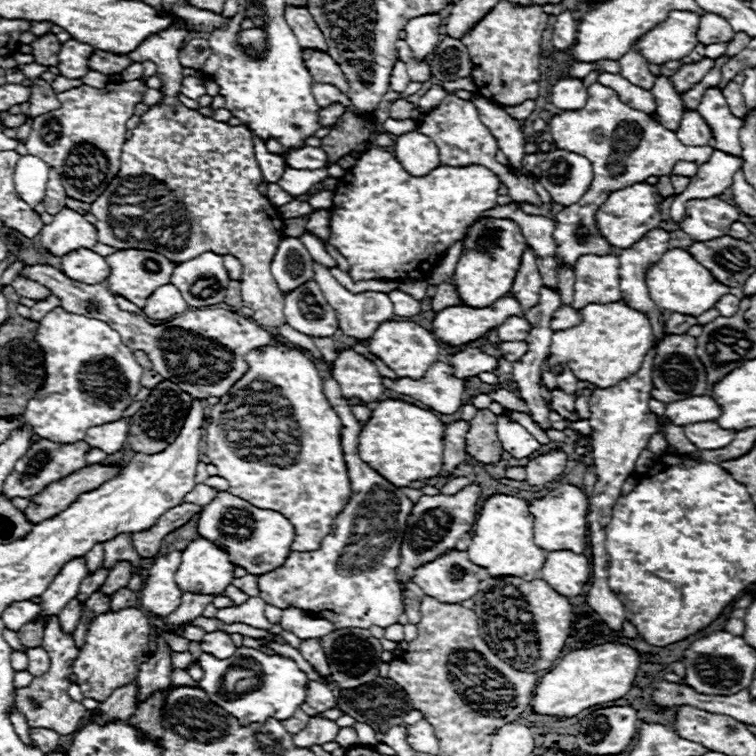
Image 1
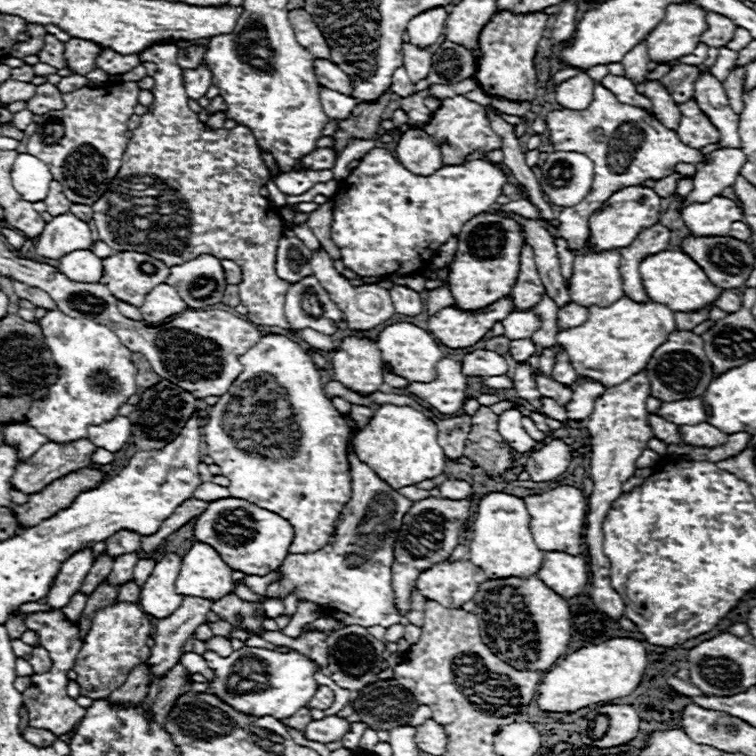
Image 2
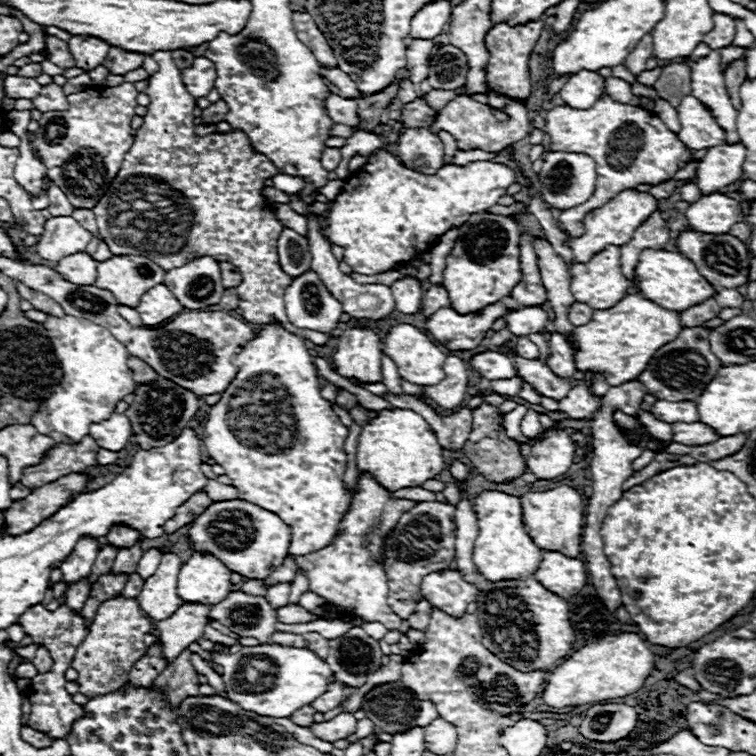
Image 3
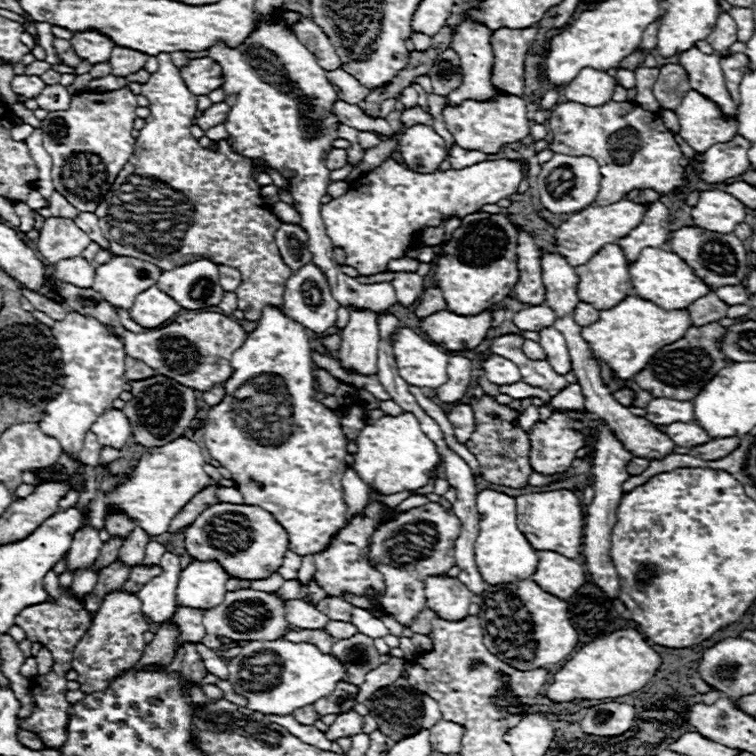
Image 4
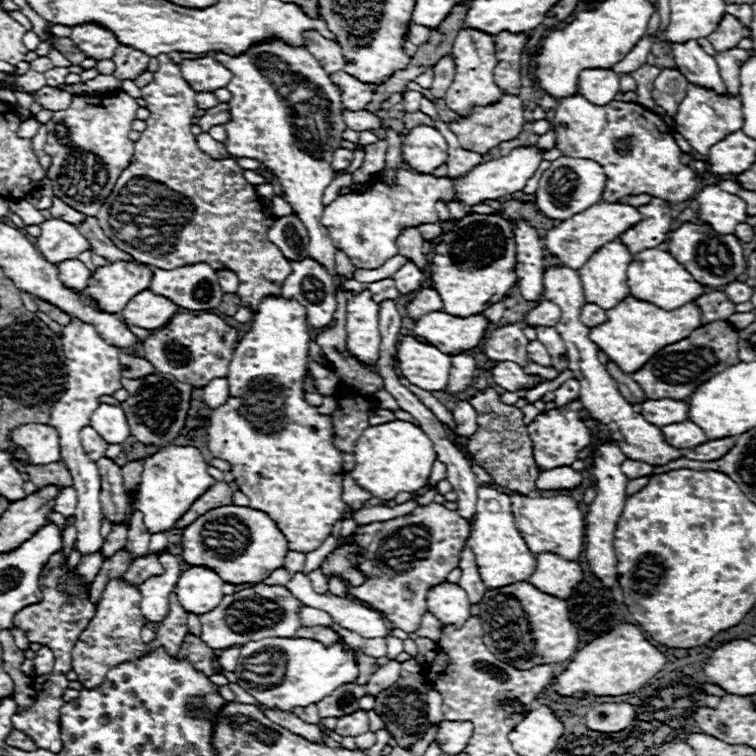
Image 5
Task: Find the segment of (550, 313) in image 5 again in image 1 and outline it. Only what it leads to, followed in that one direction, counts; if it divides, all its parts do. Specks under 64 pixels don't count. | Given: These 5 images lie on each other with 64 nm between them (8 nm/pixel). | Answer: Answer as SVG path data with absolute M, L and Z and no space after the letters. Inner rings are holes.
M510 316L498 326L498 340L500 342L514 342L514 340L524 340L530 332L530 324L524 318Z

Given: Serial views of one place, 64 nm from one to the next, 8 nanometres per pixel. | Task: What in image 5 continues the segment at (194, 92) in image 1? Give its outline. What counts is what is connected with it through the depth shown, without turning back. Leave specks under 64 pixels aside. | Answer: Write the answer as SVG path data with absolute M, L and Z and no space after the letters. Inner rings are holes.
M204 56L196 60L184 60L180 72L194 92L214 92L230 82L230 72L214 58Z

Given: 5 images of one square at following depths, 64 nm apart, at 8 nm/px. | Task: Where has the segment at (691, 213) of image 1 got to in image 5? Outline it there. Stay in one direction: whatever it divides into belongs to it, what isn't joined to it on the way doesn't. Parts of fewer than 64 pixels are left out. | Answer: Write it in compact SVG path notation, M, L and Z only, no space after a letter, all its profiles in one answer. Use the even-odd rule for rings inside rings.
M706 186L696 194L700 202L698 218L718 234L734 234L734 228L746 220L746 202L718 186Z

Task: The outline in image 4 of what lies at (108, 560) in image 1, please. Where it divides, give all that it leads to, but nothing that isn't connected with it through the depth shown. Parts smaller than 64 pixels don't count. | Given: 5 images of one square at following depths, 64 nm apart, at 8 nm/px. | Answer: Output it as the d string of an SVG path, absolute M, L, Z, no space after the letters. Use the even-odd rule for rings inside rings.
M110 514L106 518L106 530L108 530L110 538L124 538L126 540L134 528L136 528L136 524L130 518L126 518L124 514Z

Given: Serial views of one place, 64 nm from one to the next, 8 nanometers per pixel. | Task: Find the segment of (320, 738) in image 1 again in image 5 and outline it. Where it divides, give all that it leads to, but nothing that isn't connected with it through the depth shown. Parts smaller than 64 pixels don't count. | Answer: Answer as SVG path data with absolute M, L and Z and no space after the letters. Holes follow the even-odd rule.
M358 710L354 714L346 714L346 716L338 718L338 724L336 724L336 730L334 732L340 734L340 736L358 736L358 734L368 732L366 712Z

